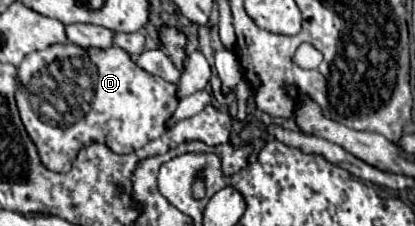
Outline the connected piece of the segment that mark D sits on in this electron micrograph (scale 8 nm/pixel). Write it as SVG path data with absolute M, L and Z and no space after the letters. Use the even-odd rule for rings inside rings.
M62 43L62 57L58 57L56 61L46 61L40 53L26 55L22 65L18 67L16 103L20 109L22 123L30 139L38 147L44 167L58 173L66 173L74 157L78 155L78 151L86 145L104 143L114 153L132 153L144 147L150 139L160 137L166 131L166 119L174 113L178 105L178 99L174 93L176 93L176 85L140 69L130 59L130 55L120 47L82 49L74 43ZM54 77L56 79L66 77L66 79L60 83Z

